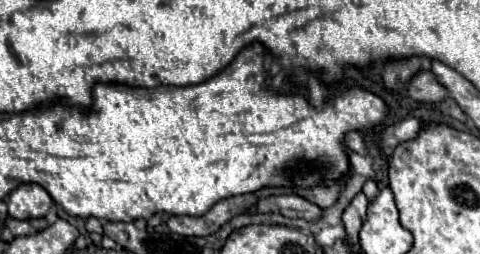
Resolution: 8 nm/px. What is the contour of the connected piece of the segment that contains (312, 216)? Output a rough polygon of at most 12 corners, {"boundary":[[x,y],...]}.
{"boundary":[[302,196],[262,198],[256,212],[276,212],[288,218],[316,222],[322,208]]}

